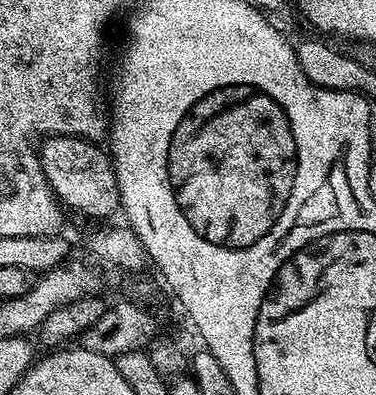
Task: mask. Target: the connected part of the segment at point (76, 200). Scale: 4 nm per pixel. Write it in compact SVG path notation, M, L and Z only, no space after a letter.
M48 137L39 149L43 176L55 196L69 209L80 209L89 217L107 217L121 205L119 179L114 160L106 148L85 137Z

